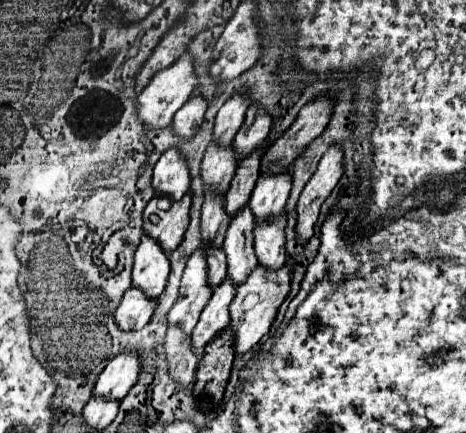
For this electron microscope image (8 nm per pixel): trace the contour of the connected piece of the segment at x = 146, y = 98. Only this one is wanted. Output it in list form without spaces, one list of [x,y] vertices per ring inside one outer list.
[[[186,51],[170,67],[154,73],[150,83],[142,89],[142,93],[138,95],[138,115],[140,115],[140,119],[154,129],[168,127],[172,123],[172,117],[176,115],[176,111],[190,99],[196,85],[198,85],[198,79],[196,79],[196,71],[194,71],[194,57]]]

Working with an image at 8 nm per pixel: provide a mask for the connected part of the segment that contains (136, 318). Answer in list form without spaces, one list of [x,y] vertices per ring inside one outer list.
[[[132,287],[124,293],[120,307],[116,309],[116,323],[124,331],[142,329],[150,323],[154,309],[158,307],[158,301],[152,297],[146,297],[140,289]]]

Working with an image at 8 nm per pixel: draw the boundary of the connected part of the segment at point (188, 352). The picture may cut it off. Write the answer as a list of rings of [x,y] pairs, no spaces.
[[[170,327],[164,343],[166,361],[172,377],[176,377],[182,385],[190,385],[190,381],[196,381],[196,369],[198,369],[198,355],[190,349],[190,337],[182,333],[178,327]]]

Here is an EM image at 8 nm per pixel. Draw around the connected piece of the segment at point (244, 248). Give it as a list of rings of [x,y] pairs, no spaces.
[[[244,205],[230,221],[224,251],[228,259],[228,277],[234,285],[246,281],[250,271],[256,267],[258,259],[254,257],[254,213],[250,213],[250,205]]]

